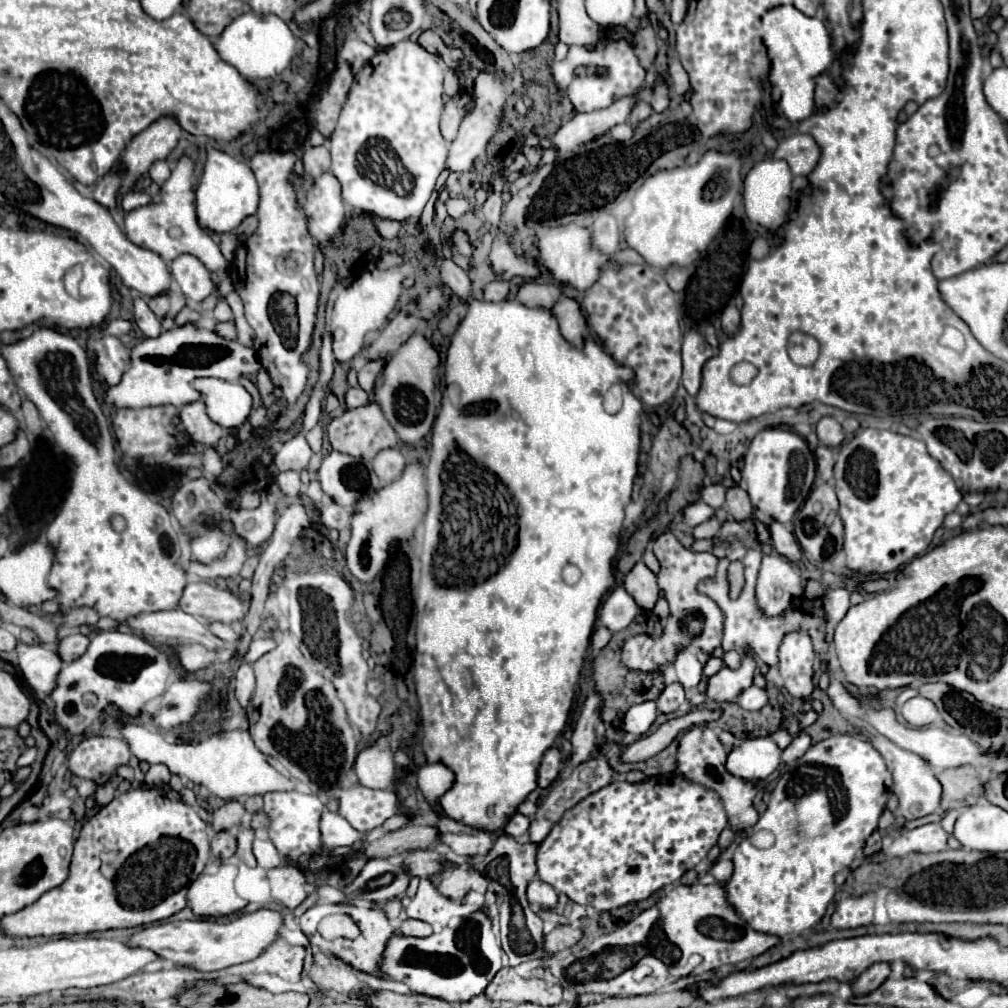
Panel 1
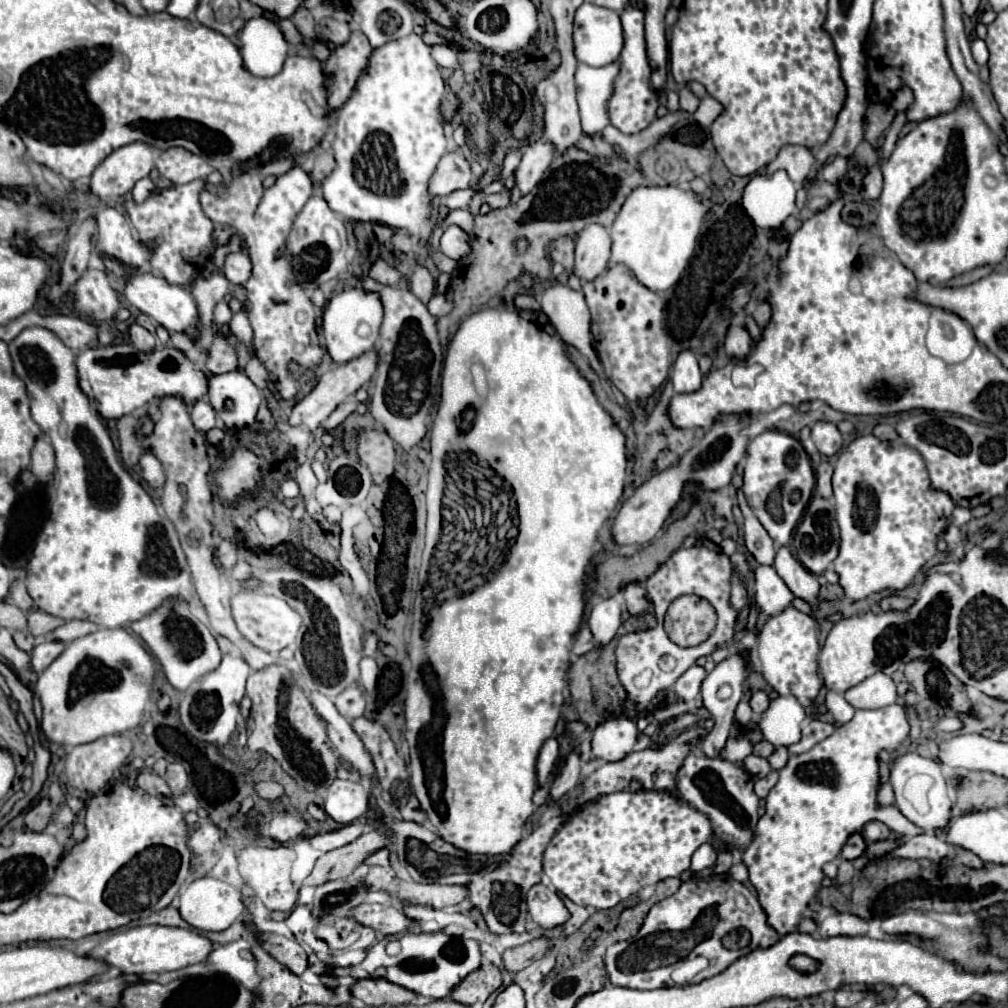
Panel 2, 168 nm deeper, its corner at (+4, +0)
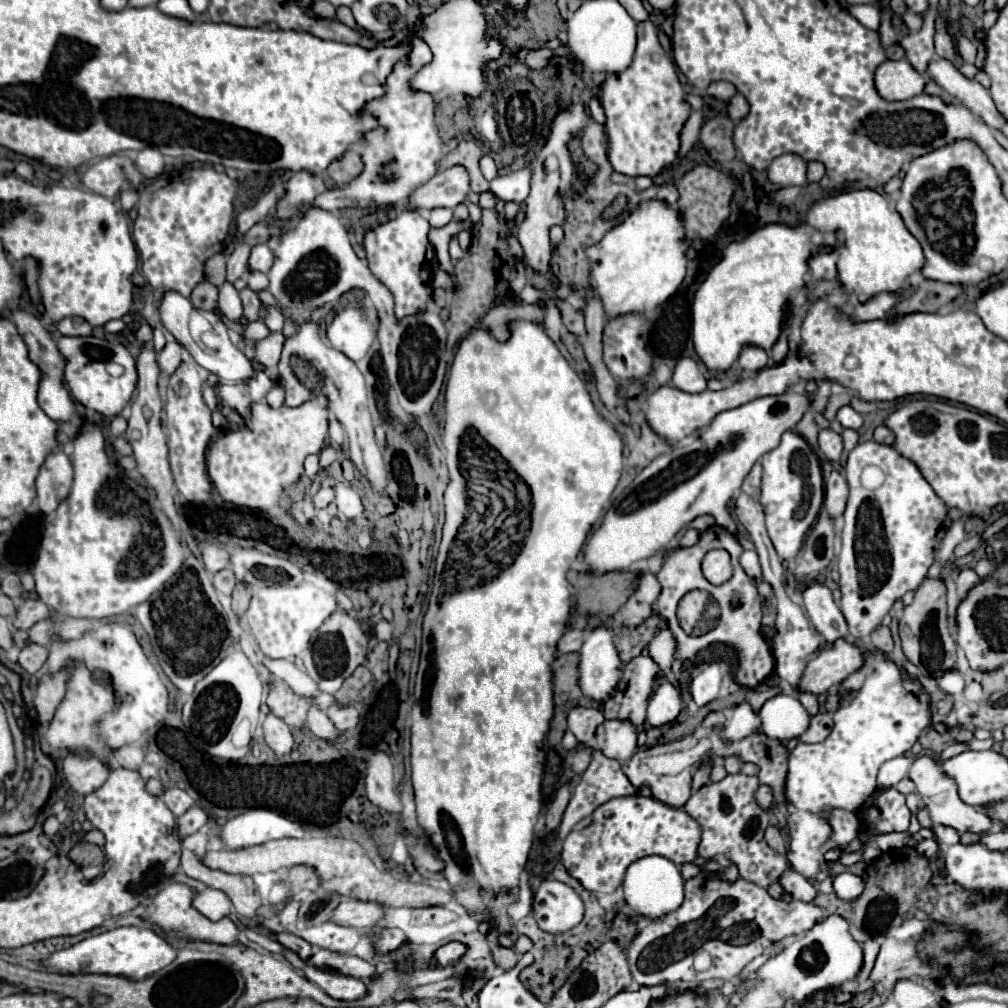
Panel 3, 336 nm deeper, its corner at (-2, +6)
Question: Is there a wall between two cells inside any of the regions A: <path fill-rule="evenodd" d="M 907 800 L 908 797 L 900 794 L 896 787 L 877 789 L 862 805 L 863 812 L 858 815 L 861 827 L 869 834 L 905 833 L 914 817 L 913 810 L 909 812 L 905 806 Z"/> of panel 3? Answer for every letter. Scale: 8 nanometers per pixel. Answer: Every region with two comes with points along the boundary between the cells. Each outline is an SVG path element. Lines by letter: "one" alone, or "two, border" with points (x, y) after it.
A: one

